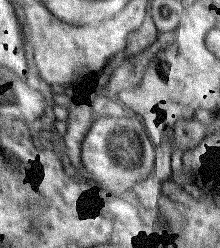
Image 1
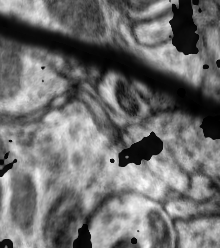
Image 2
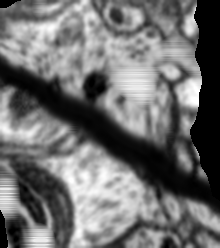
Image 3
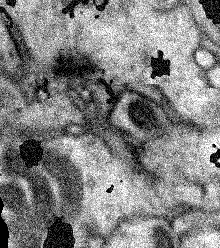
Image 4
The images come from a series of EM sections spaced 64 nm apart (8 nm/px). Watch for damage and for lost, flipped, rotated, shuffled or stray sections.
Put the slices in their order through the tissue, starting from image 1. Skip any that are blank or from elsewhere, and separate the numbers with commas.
1, 3, 4, 2

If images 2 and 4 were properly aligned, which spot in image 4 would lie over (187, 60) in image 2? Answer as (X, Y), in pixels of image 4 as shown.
(182, 30)

